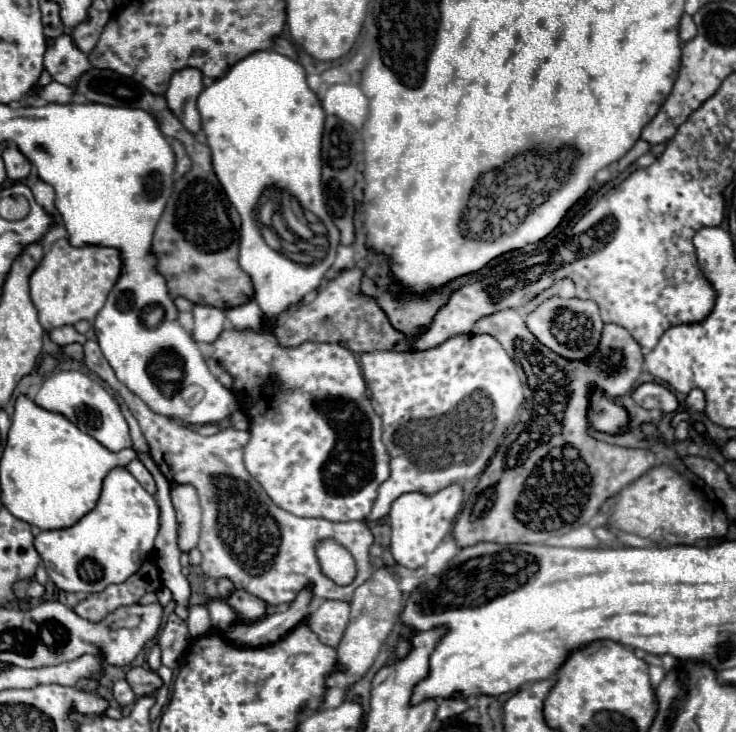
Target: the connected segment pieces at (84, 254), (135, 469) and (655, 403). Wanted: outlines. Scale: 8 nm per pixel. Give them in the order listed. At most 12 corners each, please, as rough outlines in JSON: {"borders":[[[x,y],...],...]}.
{"borders":[[[56,240],[30,276],[44,330],[94,320],[116,248]],[[132,460],[128,472],[156,494],[156,482],[140,460]],[[656,382],[640,384],[634,400],[646,410],[676,412],[676,396]]]}

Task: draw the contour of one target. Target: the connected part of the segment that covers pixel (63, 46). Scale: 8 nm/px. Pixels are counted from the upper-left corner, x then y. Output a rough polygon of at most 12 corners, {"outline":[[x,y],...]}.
{"outline":[[68,34],[46,50],[52,80],[70,86],[90,60]]}

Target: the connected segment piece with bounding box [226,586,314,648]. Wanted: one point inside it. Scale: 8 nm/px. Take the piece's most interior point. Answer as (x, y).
(273, 627)

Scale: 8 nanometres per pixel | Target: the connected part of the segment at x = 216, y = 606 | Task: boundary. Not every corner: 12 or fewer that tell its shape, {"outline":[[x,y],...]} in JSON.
{"outline":[[210,600],[214,628],[226,630],[236,620],[222,600]]}

